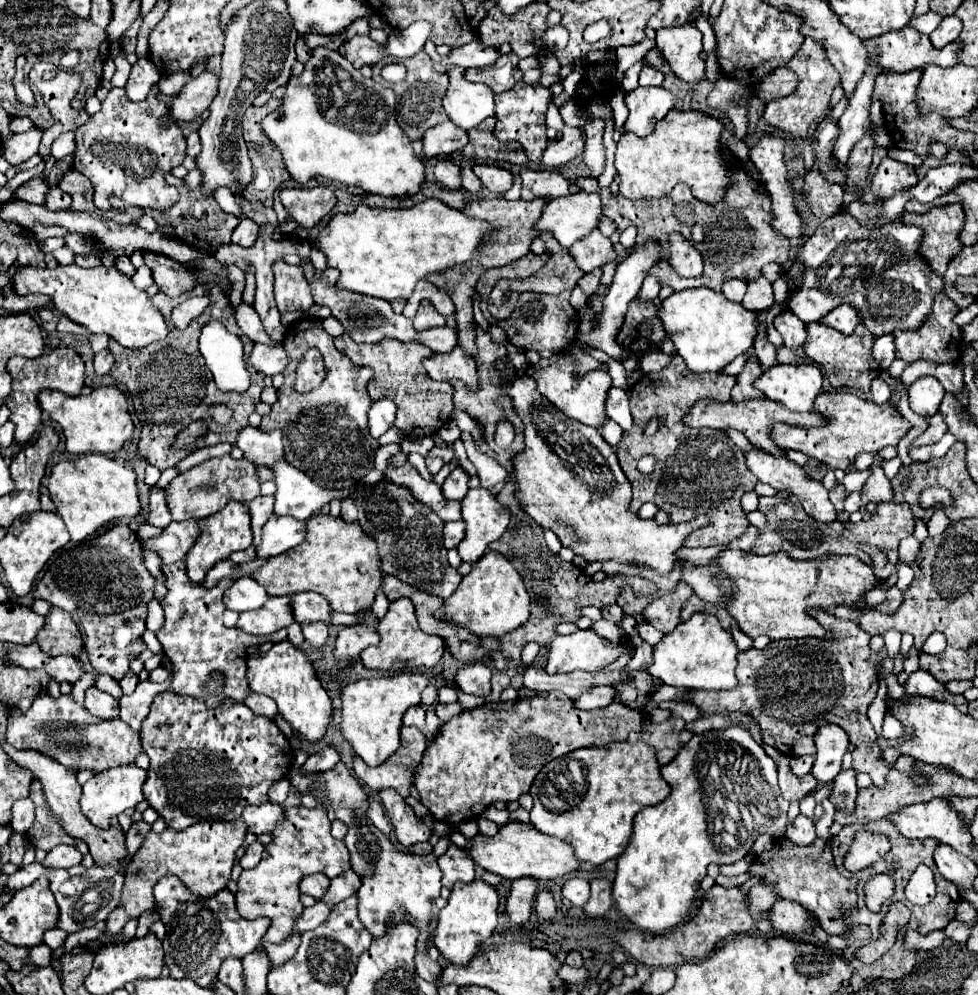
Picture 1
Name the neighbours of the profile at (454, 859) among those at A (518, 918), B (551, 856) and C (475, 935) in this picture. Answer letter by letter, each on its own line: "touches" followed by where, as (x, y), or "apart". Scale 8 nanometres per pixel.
A: apart
B: touches (472, 858)
C: touches (463, 883)

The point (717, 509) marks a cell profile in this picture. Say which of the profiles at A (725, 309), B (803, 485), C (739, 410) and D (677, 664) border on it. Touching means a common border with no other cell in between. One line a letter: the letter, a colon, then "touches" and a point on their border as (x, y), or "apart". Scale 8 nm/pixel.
A: touches (693, 371)
B: touches (750, 469)
C: touches (706, 426)
D: apart

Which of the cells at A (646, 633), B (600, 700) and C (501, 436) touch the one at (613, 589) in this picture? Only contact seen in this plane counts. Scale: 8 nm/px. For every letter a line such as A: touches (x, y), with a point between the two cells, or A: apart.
A: apart
B: apart
C: touches (504, 448)

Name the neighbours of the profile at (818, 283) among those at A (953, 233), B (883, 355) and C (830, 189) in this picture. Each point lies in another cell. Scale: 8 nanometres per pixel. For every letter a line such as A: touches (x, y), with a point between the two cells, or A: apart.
A: touches (920, 244)
B: touches (882, 334)
C: touches (831, 215)

